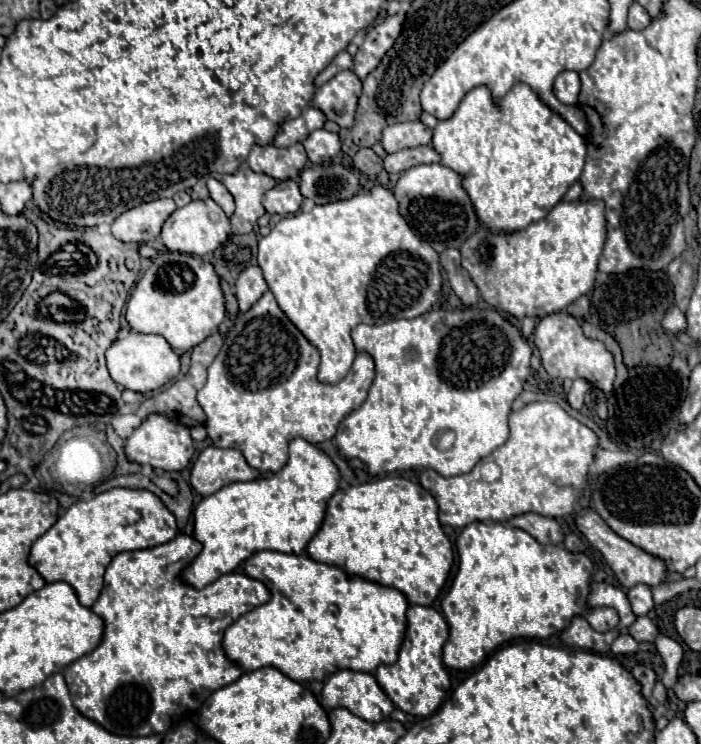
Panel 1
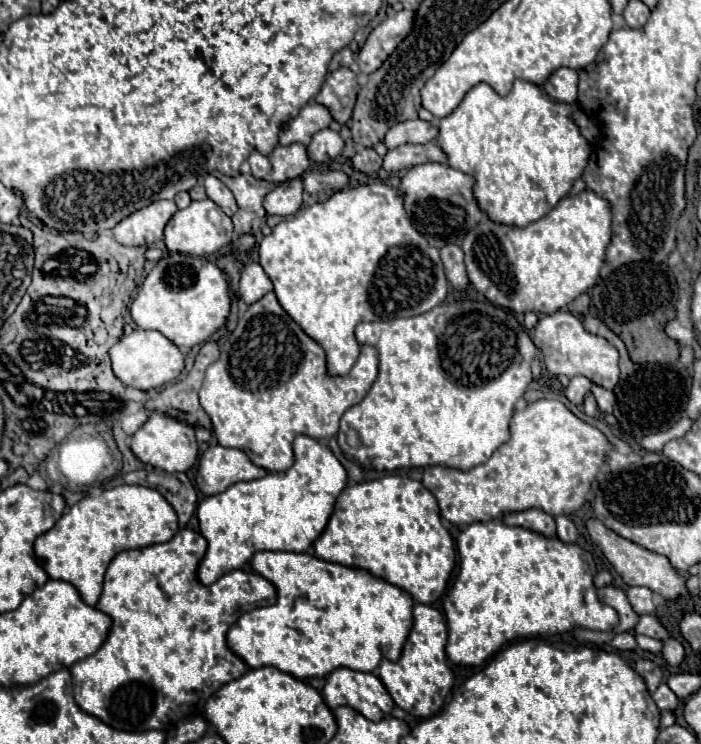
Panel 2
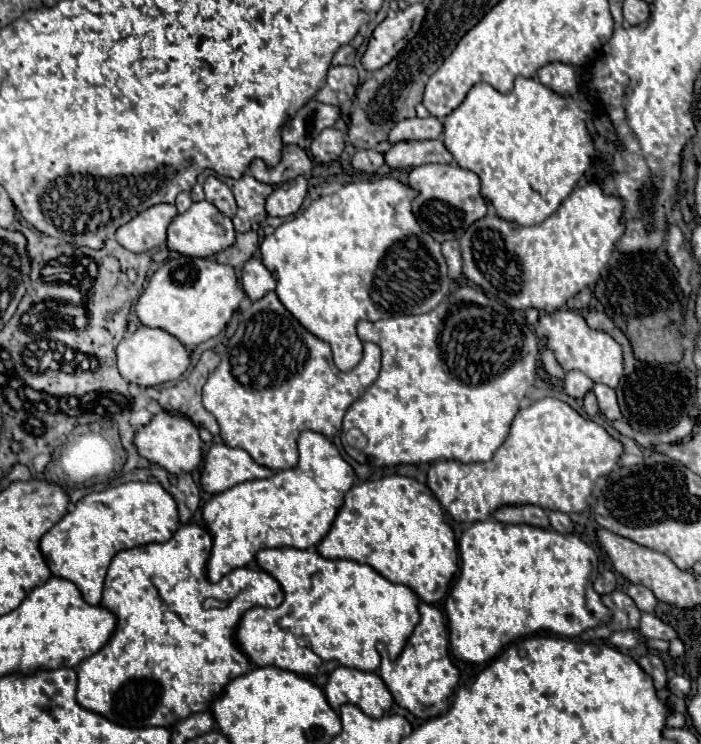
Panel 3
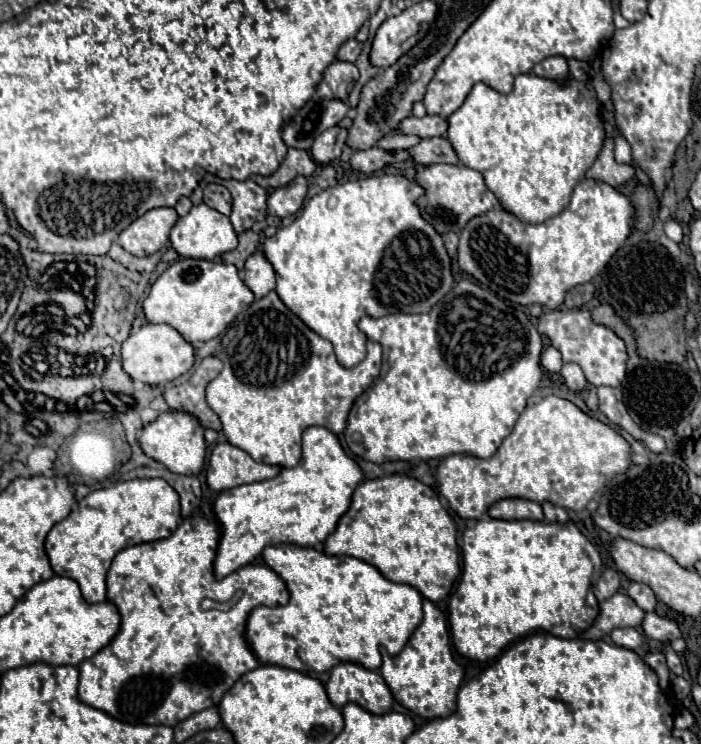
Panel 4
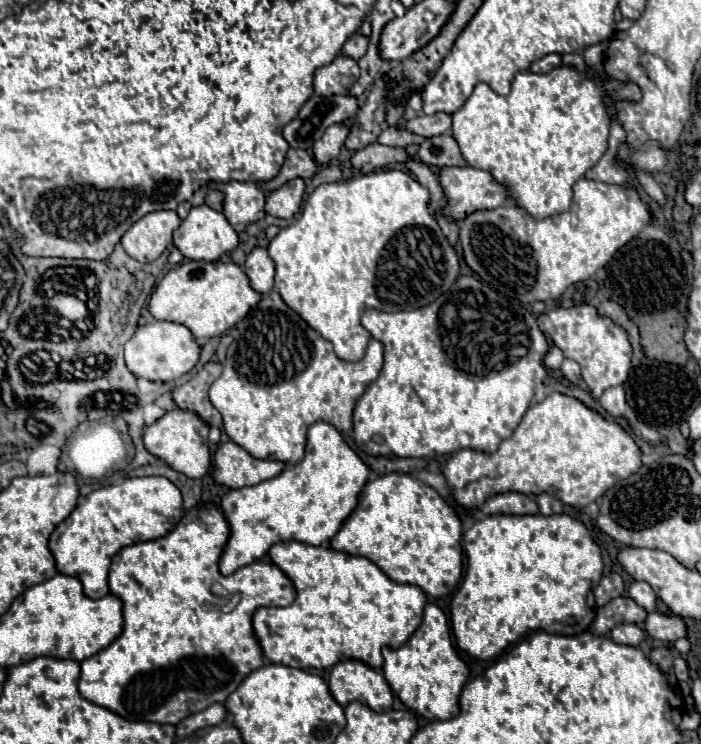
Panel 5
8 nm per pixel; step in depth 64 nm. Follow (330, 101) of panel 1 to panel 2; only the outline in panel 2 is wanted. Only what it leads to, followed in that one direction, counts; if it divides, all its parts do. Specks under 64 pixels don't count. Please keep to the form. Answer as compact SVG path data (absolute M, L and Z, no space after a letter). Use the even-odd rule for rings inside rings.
M338 68L336 72L328 74L324 88L316 96L316 102L330 108L334 120L346 124L352 116L356 94L358 94L356 74L350 68Z

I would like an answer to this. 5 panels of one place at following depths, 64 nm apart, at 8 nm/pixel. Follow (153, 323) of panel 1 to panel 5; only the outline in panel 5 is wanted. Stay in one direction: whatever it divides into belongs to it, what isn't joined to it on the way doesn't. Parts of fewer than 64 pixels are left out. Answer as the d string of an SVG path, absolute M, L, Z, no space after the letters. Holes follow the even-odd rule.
M184 260L180 266L170 270L156 286L150 298L150 312L156 320L170 320L188 326L194 338L202 340L228 332L260 302L260 298L262 296L250 286L246 272L238 264L230 260Z

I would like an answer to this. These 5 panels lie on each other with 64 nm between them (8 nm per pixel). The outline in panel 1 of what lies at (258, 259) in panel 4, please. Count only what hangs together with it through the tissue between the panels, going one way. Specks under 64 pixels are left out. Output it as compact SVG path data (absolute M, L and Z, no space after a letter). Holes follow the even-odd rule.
M258 266L244 268L236 280L236 296L240 312L246 312L268 290L268 284Z

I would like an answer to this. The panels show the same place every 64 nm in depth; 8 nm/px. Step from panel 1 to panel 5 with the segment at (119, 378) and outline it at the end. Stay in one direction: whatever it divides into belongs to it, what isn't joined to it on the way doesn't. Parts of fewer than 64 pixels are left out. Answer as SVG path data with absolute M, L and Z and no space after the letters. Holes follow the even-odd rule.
M154 320L152 324L140 326L136 334L126 342L124 346L124 358L128 370L146 380L154 382L172 382L174 378L180 378L182 374L190 372L198 360L200 360L200 346L192 332L184 328L182 324L176 322L166 322L166 320Z

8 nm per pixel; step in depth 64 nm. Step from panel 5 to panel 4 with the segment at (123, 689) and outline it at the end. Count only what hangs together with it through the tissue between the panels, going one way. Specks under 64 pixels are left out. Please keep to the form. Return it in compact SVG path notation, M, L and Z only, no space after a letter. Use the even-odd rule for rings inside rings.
M188 516L180 526L164 540L144 542L120 550L106 576L108 600L112 600L122 616L120 632L114 640L92 658L78 664L80 686L78 698L94 706L116 720L128 724L164 724L176 726L190 714L202 712L204 708L218 706L224 692L236 684L244 672L260 666L260 660L252 652L246 640L246 622L256 606L284 606L290 600L286 582L266 564L244 566L230 576L216 580L214 558L220 544L218 520L202 516ZM240 592L240 600L230 610L204 610L202 600L230 602Z

